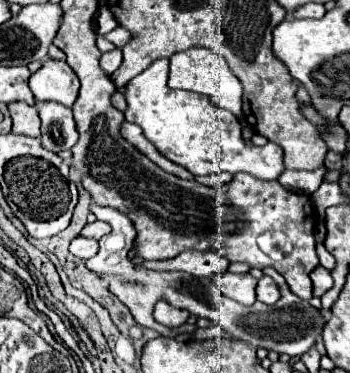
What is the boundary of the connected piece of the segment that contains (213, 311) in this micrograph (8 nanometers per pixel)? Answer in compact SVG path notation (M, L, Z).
M92 203L90 211L96 215L98 221L105 221L111 224L112 233L104 239L100 239L100 251L86 261L86 267L90 271L94 271L98 277L102 277L104 281L108 281L110 291L124 301L124 305L130 309L132 317L136 319L136 323L140 323L142 327L150 327L154 329L154 319L152 319L152 307L158 301L166 301L172 307L178 309L186 309L196 317L208 317L214 319L214 323L218 327L222 327L228 335L242 339L254 347L264 347L268 351L276 351L276 353L288 353L288 355L304 355L318 339L318 335L322 333L324 327L324 319L320 319L320 311L314 309L308 301L296 299L296 295L292 295L288 291L288 285L284 281L284 277L272 269L266 267L264 275L270 275L282 291L282 297L276 305L234 305L232 299L224 297L220 293L220 289L216 287L216 283L212 279L206 277L194 277L188 273L168 273L168 271L154 271L154 269L146 269L140 267L136 263L132 263L132 259L128 257L128 251L132 249L132 243L136 238L136 230L128 215L120 213L116 209L110 207L102 207Z

